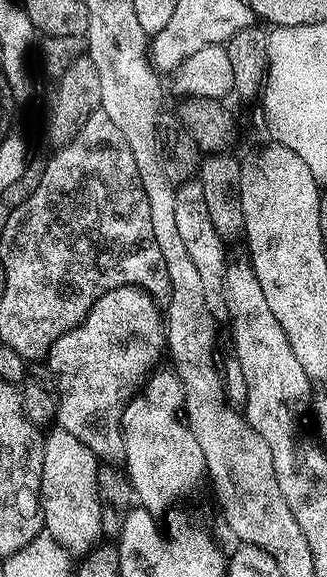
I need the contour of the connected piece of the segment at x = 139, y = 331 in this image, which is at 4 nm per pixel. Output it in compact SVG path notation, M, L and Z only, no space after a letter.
M125 285L100 295L86 318L72 331L60 335L60 339L56 339L50 348L48 364L54 372L58 388L57 424L68 431L68 435L76 435L76 439L80 439L80 443L84 443L84 447L88 447L88 451L92 451L99 462L121 462L126 456L122 438L122 412L147 384L151 374L159 368L158 360L164 357L165 349L164 317L159 302L145 289L140 289L137 285Z

